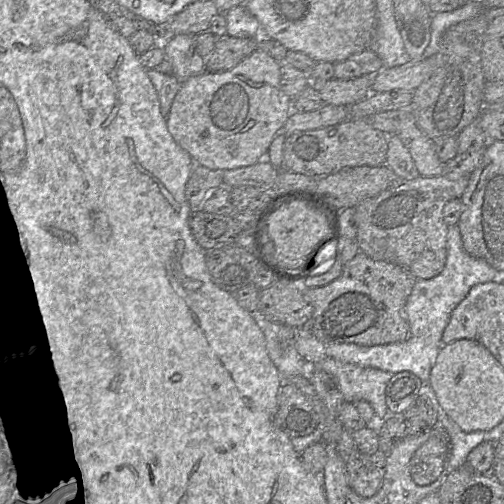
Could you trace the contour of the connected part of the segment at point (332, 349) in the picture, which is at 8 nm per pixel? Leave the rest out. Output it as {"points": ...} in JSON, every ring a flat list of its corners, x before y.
{"points":[[457,225,448,226,446,251,447,259,442,272,432,279,417,279,408,297,405,314,410,327,410,336,407,340,372,347,355,344,324,344,327,357,391,374,407,371,416,375,423,383,428,383,431,370,443,347,442,335,452,311,473,286,503,280,502,275,487,262,470,256,464,250]]}

